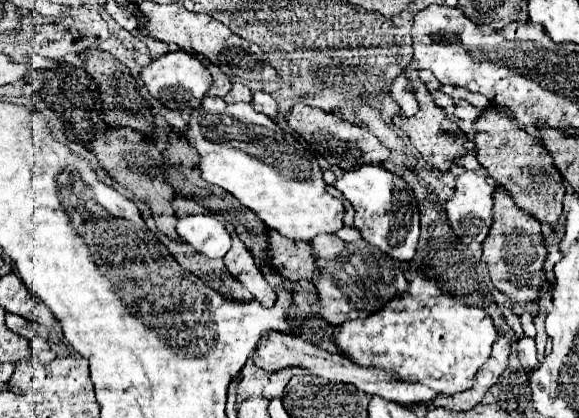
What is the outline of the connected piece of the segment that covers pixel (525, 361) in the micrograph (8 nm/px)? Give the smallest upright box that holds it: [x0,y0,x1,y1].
[516,337,538,371]

